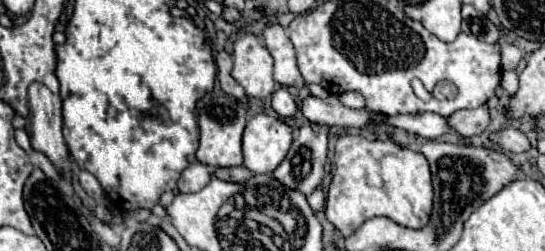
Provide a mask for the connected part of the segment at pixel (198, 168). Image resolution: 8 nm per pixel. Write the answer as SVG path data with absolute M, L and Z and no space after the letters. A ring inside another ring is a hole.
M192 164L182 172L182 178L178 180L178 190L180 192L198 192L210 182L210 172L206 164Z

